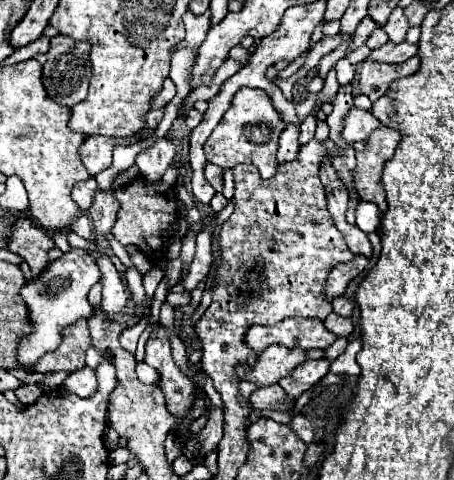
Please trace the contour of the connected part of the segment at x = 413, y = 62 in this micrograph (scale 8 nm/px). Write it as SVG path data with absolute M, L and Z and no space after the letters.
M413 56L405 64L379 64L373 60L363 62L361 68L361 76L359 76L359 84L361 84L361 92L367 94L371 98L371 102L375 102L377 98L381 98L389 84L393 80L405 78L405 76L413 76L420 67L420 59Z

